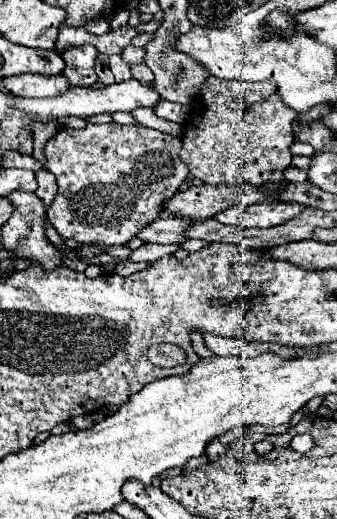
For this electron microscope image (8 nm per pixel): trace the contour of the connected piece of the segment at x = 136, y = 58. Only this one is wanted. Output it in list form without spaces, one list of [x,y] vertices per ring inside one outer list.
[[[135,45],[125,47],[125,51],[121,53],[121,57],[123,57],[123,59],[125,59],[125,63],[129,63],[129,65],[145,63],[145,51],[143,51],[141,47],[135,47]]]

